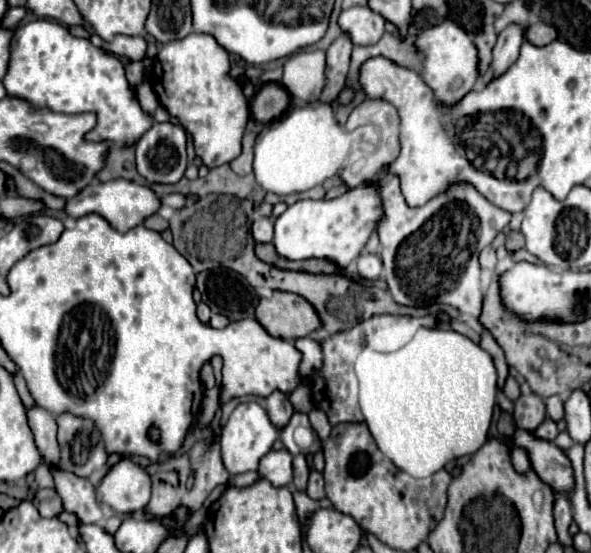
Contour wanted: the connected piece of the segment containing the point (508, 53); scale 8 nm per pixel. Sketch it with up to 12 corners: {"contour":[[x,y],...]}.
{"contour":[[507,26],[493,48],[493,76],[519,58],[523,28]]}

